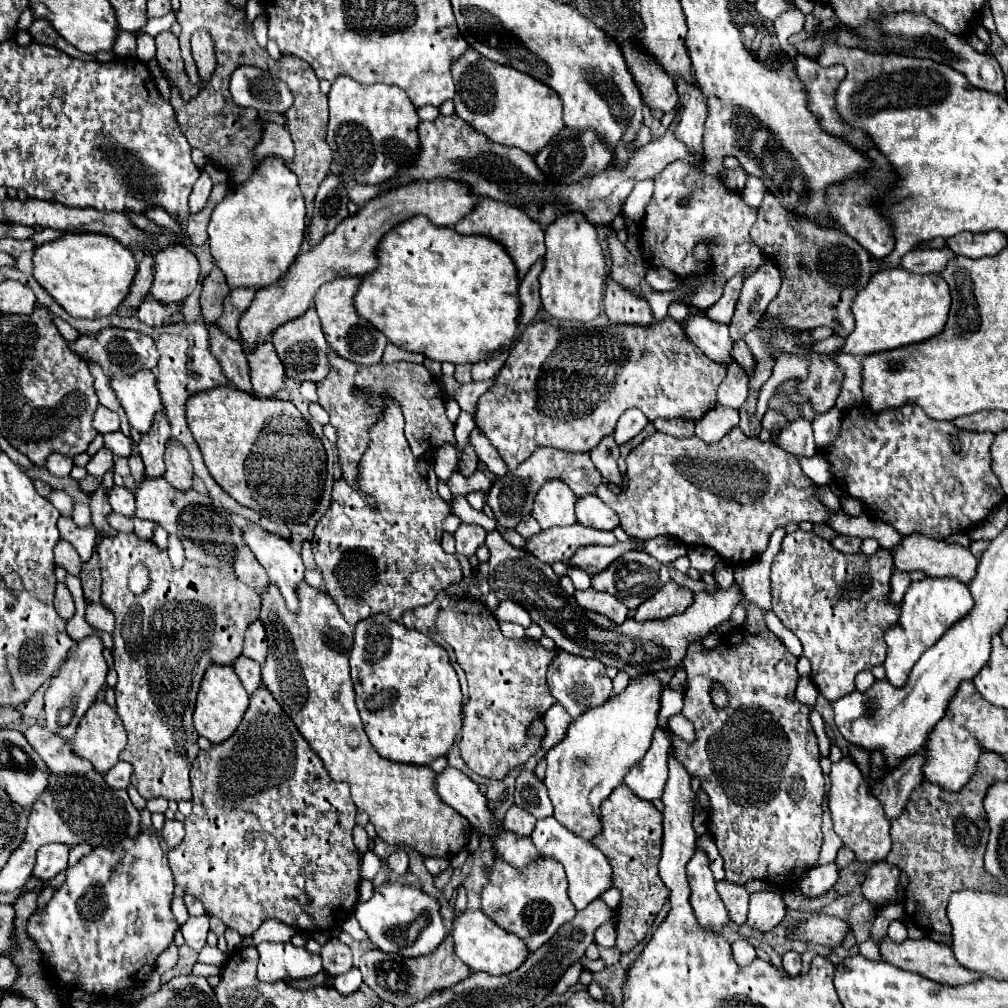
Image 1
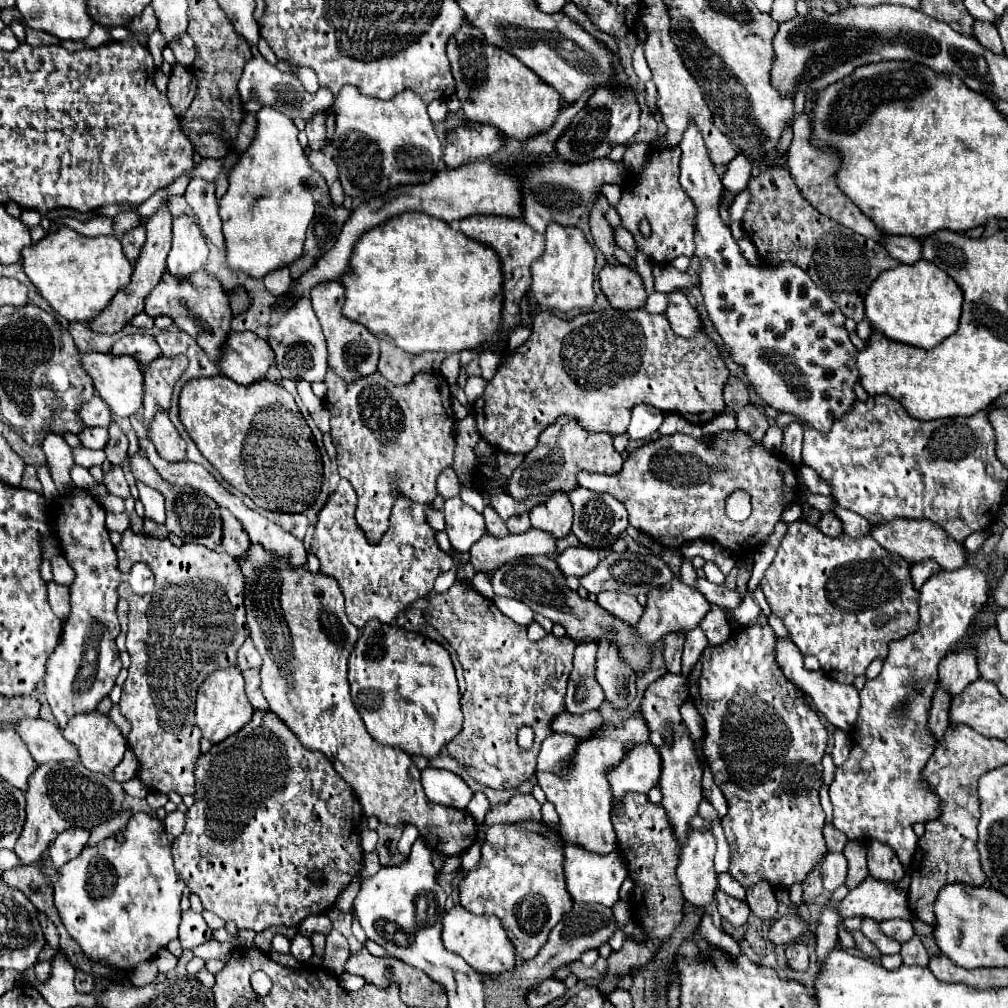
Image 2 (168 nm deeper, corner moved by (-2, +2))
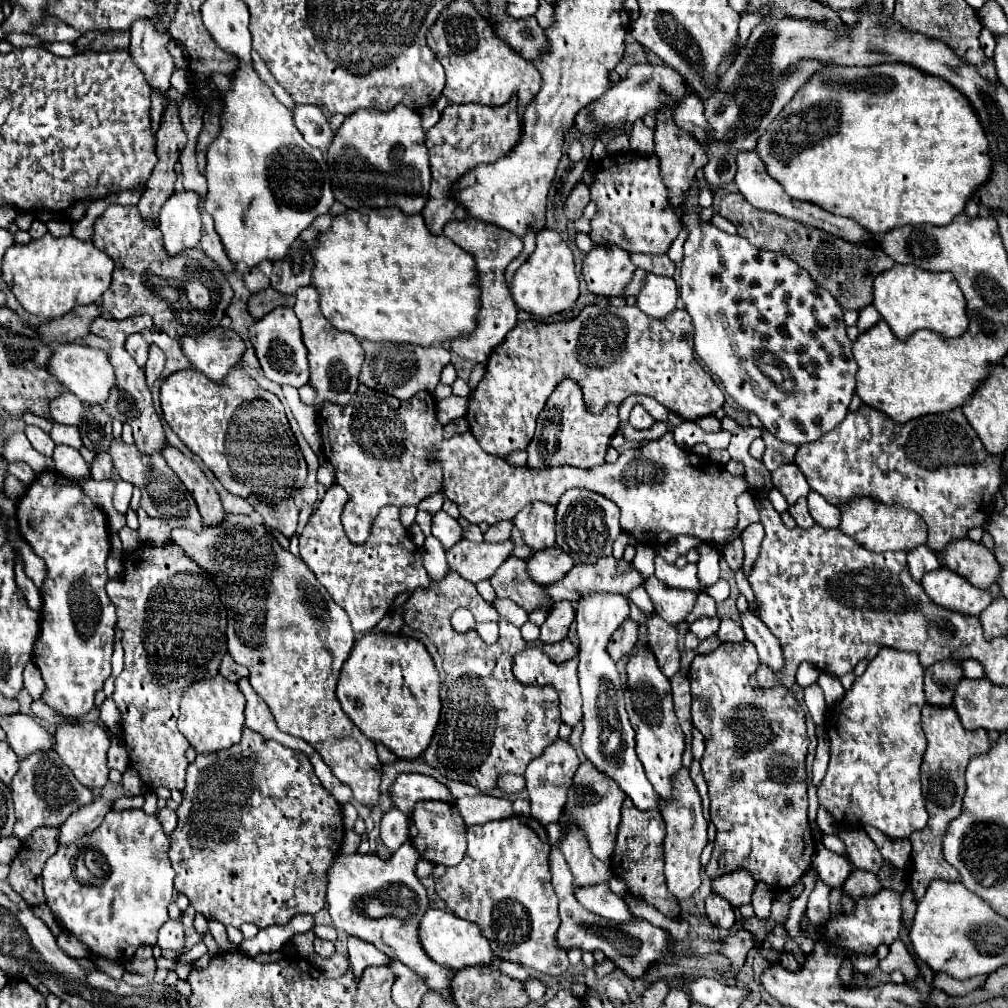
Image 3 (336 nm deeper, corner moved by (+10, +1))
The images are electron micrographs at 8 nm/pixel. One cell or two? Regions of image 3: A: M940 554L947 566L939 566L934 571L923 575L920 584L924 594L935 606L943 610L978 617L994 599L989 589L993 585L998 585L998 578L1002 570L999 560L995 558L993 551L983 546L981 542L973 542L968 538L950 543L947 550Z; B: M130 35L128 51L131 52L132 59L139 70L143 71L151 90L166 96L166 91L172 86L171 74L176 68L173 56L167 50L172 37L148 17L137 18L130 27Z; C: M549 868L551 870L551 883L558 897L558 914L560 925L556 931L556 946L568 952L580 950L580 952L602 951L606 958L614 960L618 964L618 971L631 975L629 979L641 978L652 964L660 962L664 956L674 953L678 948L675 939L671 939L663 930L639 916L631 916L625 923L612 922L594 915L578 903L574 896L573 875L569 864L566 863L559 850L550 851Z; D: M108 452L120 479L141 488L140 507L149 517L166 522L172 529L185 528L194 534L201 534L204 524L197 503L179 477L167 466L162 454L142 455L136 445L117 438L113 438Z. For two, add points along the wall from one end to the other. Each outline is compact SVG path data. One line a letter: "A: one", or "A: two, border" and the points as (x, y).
A: two, border (946, 567), (948, 566), (958, 572), (980, 589), (988, 591)
B: one
C: one
D: one

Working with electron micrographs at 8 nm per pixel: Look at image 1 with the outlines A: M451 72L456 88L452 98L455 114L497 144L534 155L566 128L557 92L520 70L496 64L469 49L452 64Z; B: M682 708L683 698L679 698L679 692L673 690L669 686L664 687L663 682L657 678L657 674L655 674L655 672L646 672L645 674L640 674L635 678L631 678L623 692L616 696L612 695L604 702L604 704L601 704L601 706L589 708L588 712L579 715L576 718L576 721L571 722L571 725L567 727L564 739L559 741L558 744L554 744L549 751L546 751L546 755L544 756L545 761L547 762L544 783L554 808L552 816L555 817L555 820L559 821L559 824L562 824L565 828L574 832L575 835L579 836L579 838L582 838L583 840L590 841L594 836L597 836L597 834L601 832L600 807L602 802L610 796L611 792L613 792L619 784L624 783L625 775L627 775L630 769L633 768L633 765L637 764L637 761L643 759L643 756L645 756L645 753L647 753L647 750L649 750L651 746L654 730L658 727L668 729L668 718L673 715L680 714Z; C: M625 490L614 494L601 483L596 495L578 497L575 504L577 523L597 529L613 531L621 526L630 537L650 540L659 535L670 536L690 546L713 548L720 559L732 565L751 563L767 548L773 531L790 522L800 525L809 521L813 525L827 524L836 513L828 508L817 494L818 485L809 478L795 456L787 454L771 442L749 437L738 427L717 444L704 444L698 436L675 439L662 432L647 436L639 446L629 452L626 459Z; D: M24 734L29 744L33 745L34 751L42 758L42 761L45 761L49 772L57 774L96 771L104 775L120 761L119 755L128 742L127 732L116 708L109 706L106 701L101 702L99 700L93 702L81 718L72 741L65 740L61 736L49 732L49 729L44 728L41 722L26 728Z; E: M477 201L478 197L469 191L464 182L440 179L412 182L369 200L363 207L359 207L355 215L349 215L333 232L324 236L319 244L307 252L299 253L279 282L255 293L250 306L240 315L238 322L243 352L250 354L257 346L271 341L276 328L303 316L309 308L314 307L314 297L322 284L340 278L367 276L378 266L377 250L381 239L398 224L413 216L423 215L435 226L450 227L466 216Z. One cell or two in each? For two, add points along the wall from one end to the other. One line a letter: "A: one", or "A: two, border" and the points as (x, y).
A: one
B: two, border (664, 687), (660, 694), (657, 717), (658, 726)
C: two, border (596, 494), (615, 512), (619, 525)
D: two, border (72, 741), (72, 749), (80, 757), (87, 759), (95, 770)
E: one

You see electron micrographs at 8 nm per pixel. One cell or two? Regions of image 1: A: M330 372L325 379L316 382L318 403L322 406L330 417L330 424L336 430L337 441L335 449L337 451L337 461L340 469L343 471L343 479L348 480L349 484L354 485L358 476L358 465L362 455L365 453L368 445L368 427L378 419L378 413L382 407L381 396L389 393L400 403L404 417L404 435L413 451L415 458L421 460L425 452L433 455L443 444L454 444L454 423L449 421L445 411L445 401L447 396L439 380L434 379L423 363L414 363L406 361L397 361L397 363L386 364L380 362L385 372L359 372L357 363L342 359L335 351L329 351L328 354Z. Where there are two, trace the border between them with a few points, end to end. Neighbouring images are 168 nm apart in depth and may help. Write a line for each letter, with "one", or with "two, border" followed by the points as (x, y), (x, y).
A: one

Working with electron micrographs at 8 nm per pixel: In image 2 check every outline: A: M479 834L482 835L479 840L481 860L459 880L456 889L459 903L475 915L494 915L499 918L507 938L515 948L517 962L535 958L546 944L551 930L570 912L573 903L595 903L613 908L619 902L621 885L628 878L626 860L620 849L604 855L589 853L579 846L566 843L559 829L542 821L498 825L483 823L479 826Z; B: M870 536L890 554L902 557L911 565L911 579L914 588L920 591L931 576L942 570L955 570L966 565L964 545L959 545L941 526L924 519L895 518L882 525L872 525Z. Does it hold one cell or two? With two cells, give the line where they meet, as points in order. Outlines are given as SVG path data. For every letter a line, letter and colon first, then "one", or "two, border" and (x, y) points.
A: two, border (565, 842), (563, 844), (563, 875), (568, 894), (574, 902)
B: two, border (912, 563), (931, 558), (942, 569)

